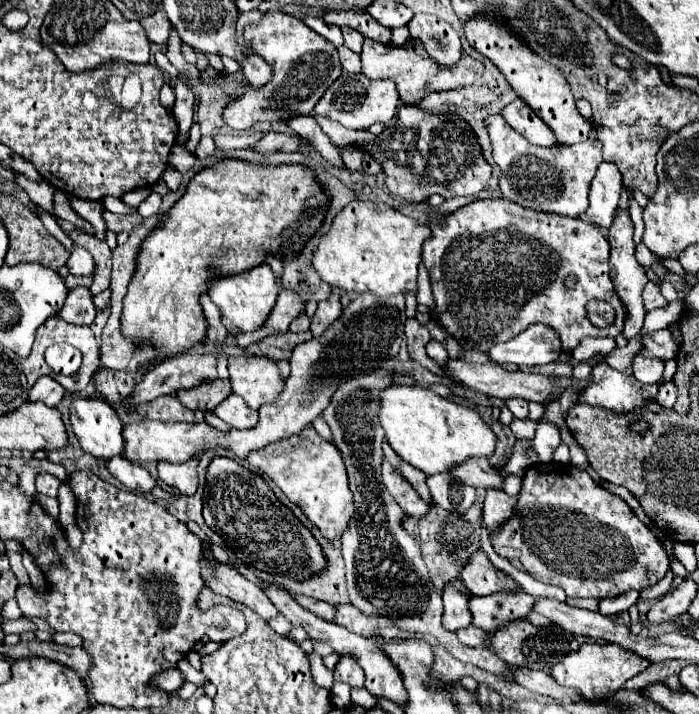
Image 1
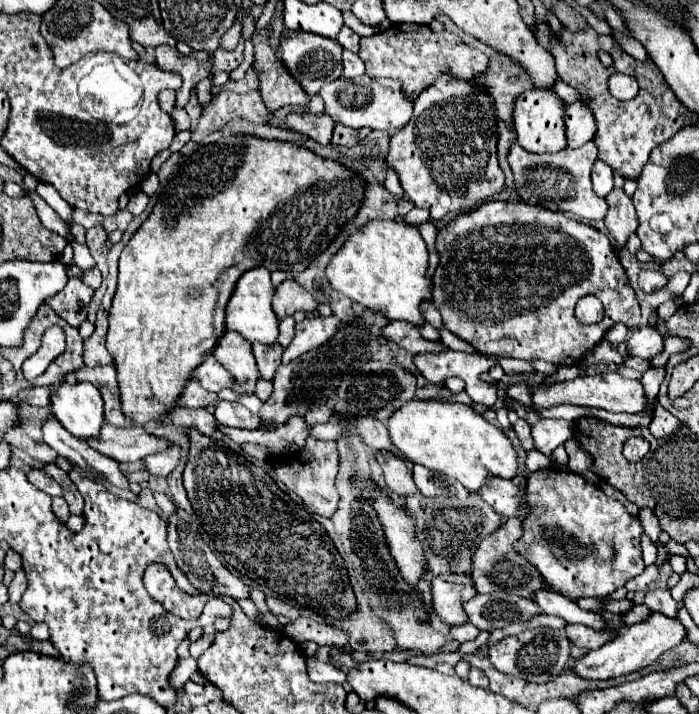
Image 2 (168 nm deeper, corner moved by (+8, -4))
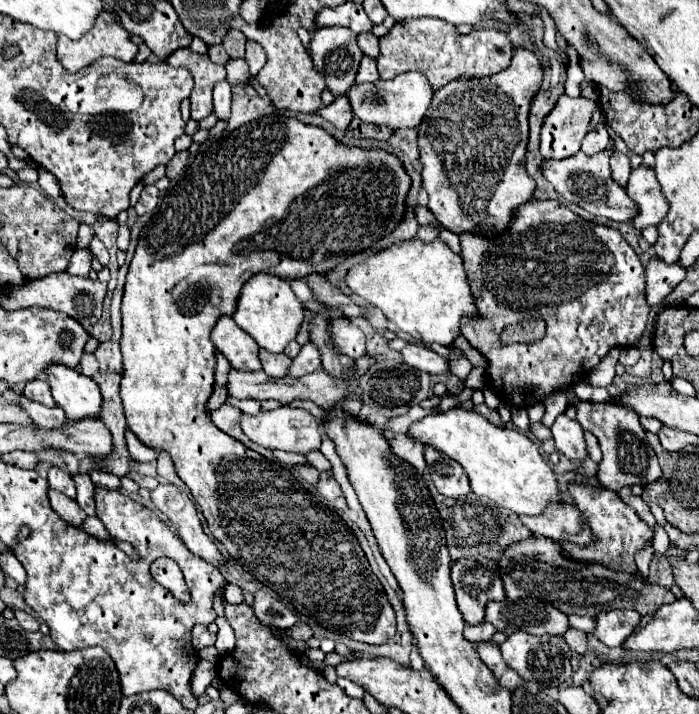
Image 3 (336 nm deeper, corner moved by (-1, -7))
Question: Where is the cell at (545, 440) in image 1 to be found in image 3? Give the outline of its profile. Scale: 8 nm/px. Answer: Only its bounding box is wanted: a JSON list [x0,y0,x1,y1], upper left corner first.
[550,414,588,464]

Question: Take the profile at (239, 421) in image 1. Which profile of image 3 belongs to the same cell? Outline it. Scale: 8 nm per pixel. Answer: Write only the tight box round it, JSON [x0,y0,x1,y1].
[240,406,322,454]

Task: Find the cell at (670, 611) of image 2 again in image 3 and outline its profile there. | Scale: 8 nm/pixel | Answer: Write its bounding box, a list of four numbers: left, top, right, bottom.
[500,536,676,616]

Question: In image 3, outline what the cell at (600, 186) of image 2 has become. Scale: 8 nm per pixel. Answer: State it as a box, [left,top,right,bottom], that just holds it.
[610,152,630,184]

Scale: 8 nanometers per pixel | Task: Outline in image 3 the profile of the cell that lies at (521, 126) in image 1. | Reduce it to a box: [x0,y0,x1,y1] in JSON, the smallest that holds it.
[540,96,596,160]

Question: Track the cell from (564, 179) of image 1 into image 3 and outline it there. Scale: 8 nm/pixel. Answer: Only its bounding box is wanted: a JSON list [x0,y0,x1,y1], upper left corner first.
[542,152,636,222]

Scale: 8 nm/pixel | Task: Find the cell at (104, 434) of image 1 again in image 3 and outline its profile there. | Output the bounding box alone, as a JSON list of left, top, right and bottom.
[46,364,102,420]

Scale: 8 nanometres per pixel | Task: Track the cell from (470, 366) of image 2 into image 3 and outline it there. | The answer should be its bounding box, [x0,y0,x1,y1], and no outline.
[400,344,450,374]

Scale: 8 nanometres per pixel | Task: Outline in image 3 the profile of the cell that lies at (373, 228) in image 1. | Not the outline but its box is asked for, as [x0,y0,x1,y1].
[346,238,480,346]

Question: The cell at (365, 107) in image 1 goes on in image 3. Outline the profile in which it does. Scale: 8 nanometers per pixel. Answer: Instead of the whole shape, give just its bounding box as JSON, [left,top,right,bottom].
[348,72,434,130]

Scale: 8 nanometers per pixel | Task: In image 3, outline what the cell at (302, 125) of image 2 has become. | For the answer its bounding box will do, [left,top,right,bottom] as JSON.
[318,94,352,130]

